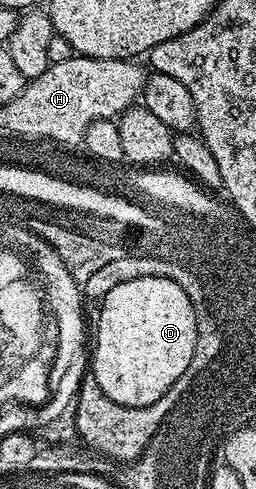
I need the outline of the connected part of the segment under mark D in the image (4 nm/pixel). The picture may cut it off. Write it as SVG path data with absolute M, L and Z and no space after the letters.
M168 277L120 282L101 302L98 341L92 344L92 374L112 402L133 408L148 406L160 399L192 362L197 332L193 302Z

